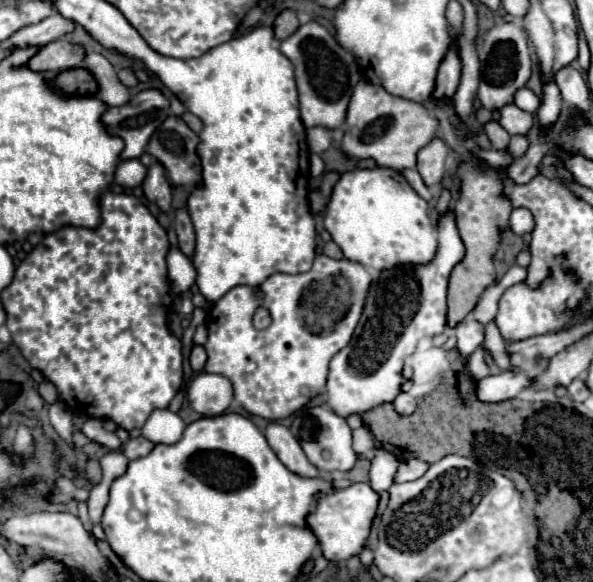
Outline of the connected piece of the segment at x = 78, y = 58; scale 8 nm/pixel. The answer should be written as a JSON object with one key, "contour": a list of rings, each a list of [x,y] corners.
{"contour":[[[54,40],[40,48],[40,52],[30,58],[28,66],[36,72],[50,72],[60,74],[64,70],[78,68],[84,62],[86,48],[80,44],[74,44],[70,40]]]}

